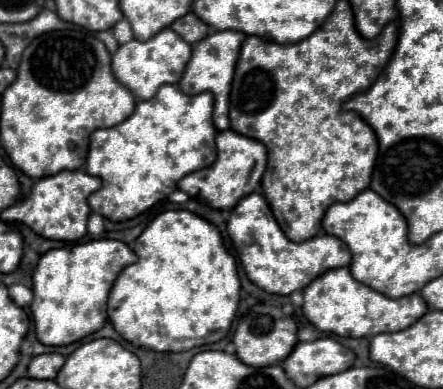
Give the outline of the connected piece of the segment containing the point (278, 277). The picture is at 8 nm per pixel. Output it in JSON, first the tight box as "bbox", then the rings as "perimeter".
{"bbox":[226,193,350,295],"perimeter":[[[252,193],[246,195],[230,213],[226,223],[226,231],[232,243],[232,249],[242,263],[248,279],[272,295],[290,295],[294,291],[302,291],[312,279],[322,273],[338,267],[346,267],[350,263],[350,251],[344,241],[332,235],[316,235],[308,241],[294,243],[290,241],[280,225],[276,223],[264,195]]]}

